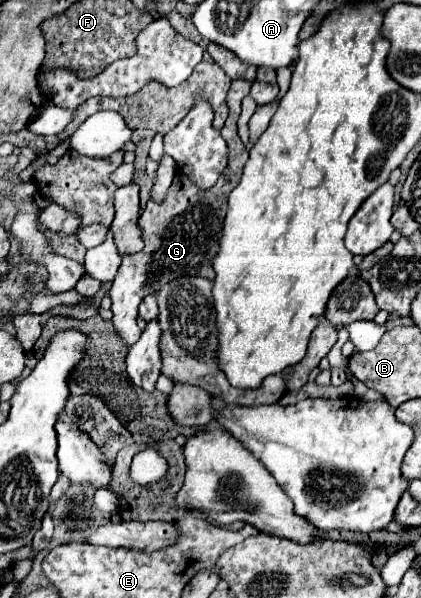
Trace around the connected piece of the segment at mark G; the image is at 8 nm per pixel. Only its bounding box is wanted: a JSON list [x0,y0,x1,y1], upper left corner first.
[110,79,252,347]

